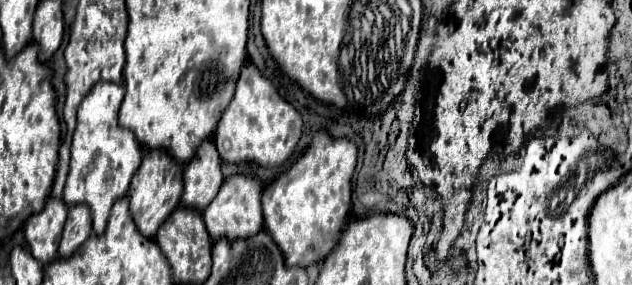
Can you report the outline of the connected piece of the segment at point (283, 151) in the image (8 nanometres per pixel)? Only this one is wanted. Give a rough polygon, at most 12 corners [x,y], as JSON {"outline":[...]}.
{"outline":[[247,62],[215,146],[229,164],[279,166],[299,112]]}

